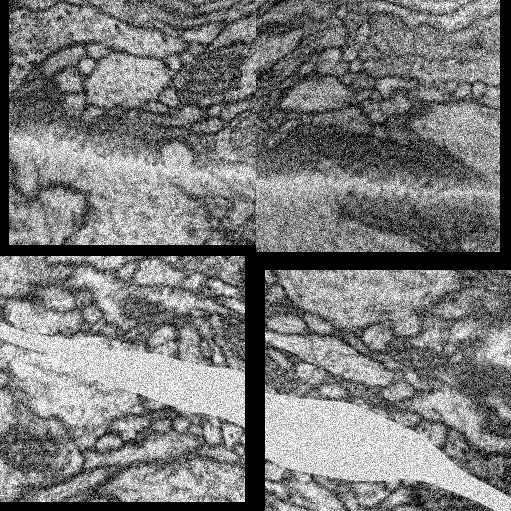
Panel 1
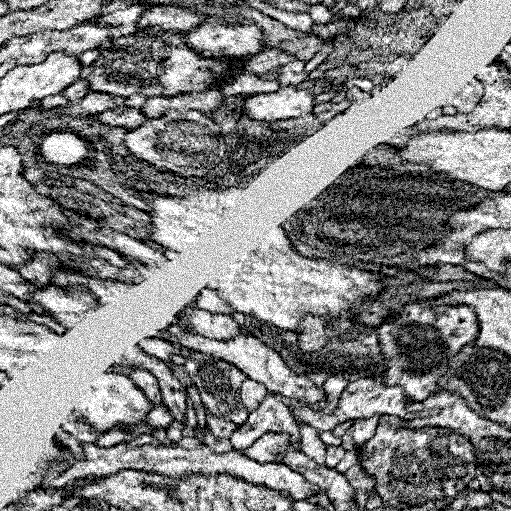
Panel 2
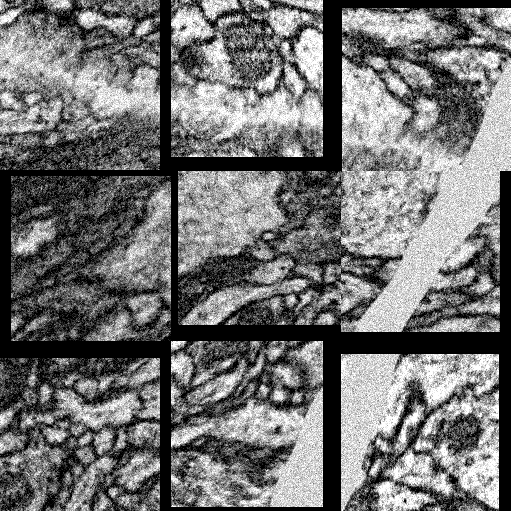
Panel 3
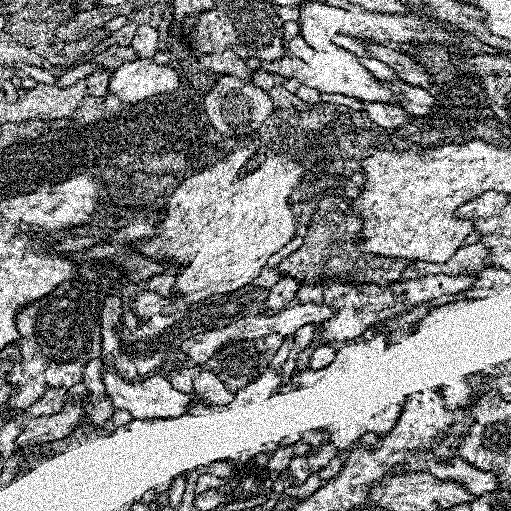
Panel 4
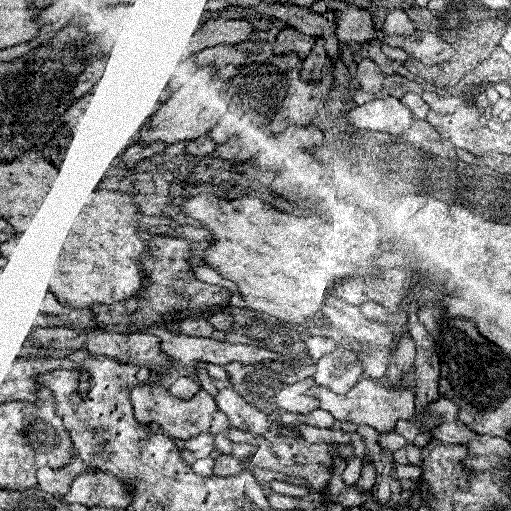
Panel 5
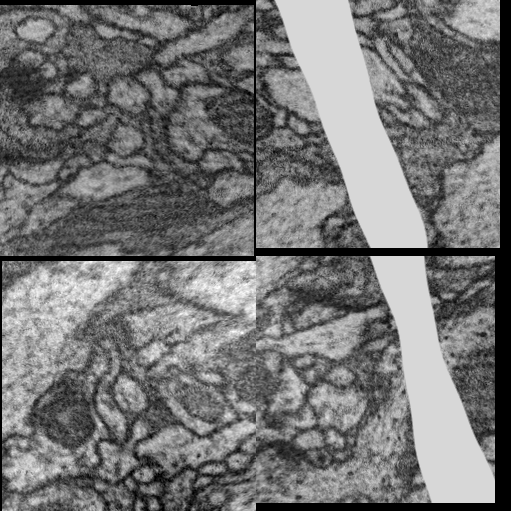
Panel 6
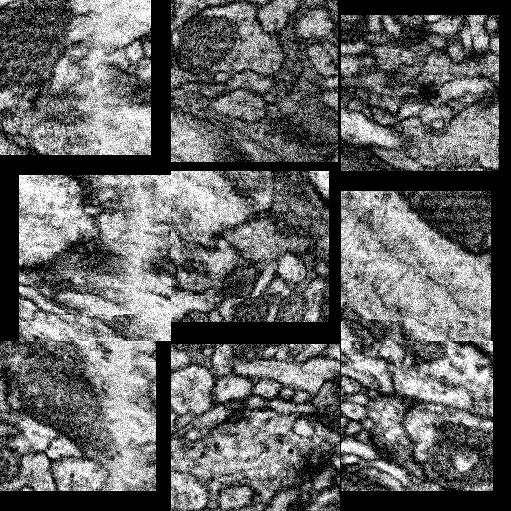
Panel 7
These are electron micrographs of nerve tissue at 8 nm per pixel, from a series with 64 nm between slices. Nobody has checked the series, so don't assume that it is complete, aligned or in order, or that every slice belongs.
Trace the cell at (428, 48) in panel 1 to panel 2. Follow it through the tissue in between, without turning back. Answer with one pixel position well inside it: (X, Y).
(375, 38)

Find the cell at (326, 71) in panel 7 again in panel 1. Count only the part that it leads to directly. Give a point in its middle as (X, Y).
(330, 62)

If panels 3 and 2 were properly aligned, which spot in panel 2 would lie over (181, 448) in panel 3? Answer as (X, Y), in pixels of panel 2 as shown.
(239, 482)

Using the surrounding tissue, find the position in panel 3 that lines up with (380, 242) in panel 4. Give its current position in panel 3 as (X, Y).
(362, 242)

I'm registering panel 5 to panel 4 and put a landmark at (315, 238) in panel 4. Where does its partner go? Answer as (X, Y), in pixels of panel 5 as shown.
(194, 279)

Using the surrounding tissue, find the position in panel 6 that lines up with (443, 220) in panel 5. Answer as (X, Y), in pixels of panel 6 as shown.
(52, 292)

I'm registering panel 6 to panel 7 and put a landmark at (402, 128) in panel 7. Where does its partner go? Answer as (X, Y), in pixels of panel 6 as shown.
(23, 188)

